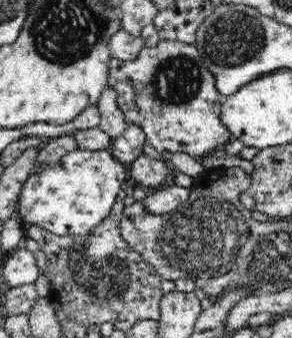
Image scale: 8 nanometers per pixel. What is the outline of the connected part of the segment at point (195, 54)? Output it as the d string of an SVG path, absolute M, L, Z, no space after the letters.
M162 41L156 47L144 48L134 61L120 61L112 58L108 66L107 85L117 93L117 104L128 124L135 123L143 129L145 143L160 153L187 153L201 159L229 143L230 130L221 122L223 96L217 92L215 79L203 63L200 52L194 44L182 41Z

